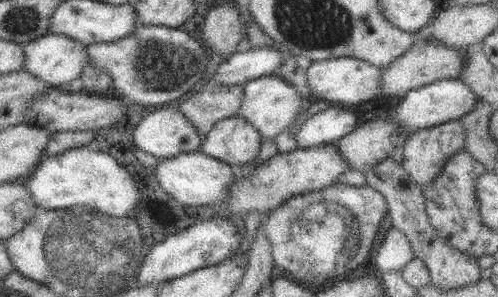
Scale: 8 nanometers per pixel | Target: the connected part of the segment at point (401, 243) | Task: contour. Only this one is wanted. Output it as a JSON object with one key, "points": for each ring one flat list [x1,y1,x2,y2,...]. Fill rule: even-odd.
{"points":[[390,227,382,240,376,255,372,257,371,262,374,262,374,270,400,273,404,266,406,266,414,257,408,239,397,228]]}

